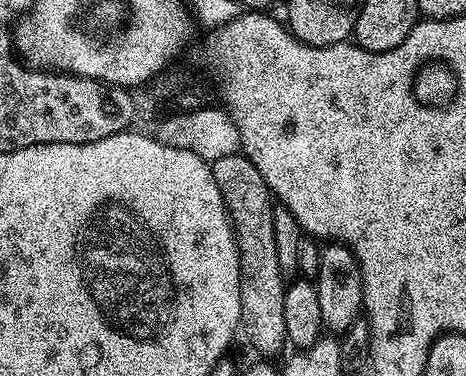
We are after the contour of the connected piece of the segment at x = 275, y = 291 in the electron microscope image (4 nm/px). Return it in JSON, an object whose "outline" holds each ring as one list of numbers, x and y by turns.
{"outline":[[244,154,220,157,210,163,212,173,216,177,216,185,220,189,220,197,224,197,226,215,230,219,230,228,234,230,234,240,238,246,240,257,240,313,242,314,241,330,246,331,246,339,259,351,259,356,278,355,282,347,287,346,284,329,284,293,288,286,280,269,280,260,276,257,276,229,272,229,275,200,272,198,264,177,260,177,260,169,252,165,252,161]]}

